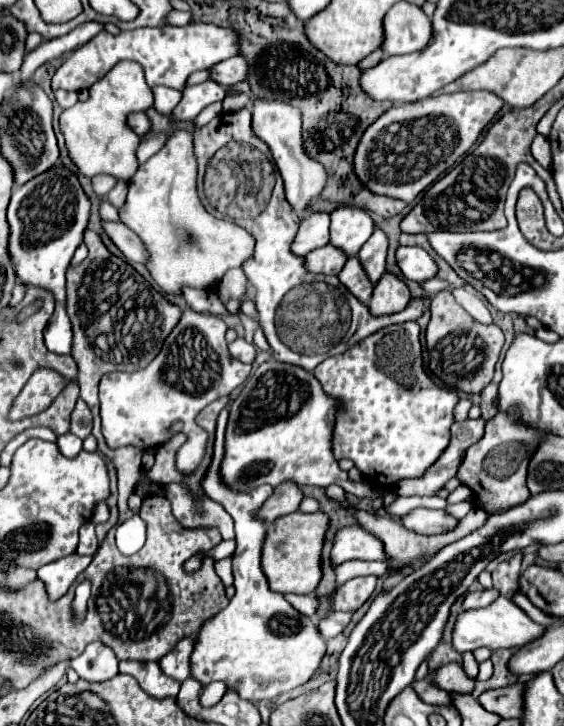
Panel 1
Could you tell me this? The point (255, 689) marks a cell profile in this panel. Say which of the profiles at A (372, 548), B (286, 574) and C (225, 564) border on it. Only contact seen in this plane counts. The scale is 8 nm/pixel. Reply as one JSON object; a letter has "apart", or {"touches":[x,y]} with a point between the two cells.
{"A":"apart","B":{"touches":[262,568]},"C":{"touches":[232,571]}}

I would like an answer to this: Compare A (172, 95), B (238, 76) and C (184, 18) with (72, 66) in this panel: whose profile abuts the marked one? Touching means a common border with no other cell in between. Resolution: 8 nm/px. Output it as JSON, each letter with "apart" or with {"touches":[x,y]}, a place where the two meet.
{"A":{"touches":[167,87]},"B":{"touches":[223,59]},"C":{"touches":[181,25]}}

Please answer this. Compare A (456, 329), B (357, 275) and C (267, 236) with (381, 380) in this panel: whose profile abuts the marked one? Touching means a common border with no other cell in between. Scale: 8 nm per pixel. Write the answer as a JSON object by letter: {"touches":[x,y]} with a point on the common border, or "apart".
{"A":{"touches":[447,386]},"B":"apart","C":{"touches":[363,339]}}

